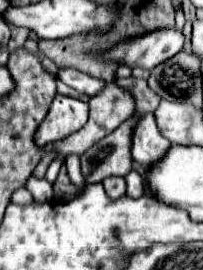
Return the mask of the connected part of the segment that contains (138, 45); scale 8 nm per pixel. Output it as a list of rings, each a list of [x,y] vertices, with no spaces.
[[[164,28],[140,38],[132,38],[116,46],[114,50],[108,50],[104,58],[150,70],[158,66],[160,62],[166,62],[168,58],[178,54],[182,46],[184,46],[184,34],[176,28]]]

